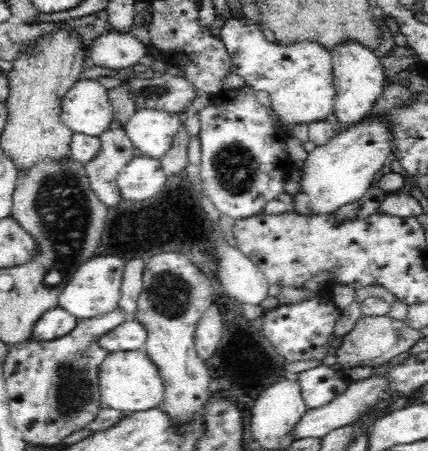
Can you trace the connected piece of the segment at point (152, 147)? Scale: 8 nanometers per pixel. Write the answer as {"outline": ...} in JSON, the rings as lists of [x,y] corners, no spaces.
{"outline":[[[143,108],[143,110],[139,110],[129,118],[125,129],[134,148],[139,148],[143,156],[159,160],[171,148],[174,134],[180,130],[183,120],[184,114],[169,114],[161,110]]]}

